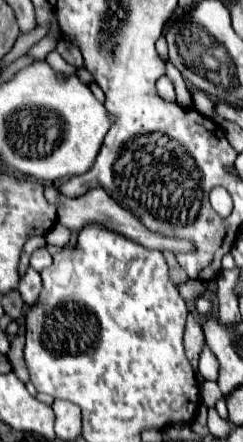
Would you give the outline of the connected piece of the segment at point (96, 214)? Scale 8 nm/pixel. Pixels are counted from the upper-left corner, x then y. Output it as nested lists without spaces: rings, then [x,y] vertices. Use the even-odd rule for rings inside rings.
[[[45,187],[45,197],[49,203],[53,203],[57,207],[57,221],[65,227],[69,227],[71,231],[81,231],[87,225],[101,225],[105,229],[111,229],[147,249],[157,249],[157,251],[171,251],[171,253],[179,253],[179,251],[191,251],[191,243],[187,243],[187,239],[167,239],[165,235],[155,235],[153,231],[147,231],[143,227],[143,223],[139,223],[139,219],[135,219],[135,215],[131,215],[127,209],[119,207],[119,203],[115,203],[115,199],[111,199],[107,195],[107,191],[103,189],[91,189],[87,191],[87,195],[81,195],[77,199],[69,199],[65,195],[59,193],[57,187]]]

